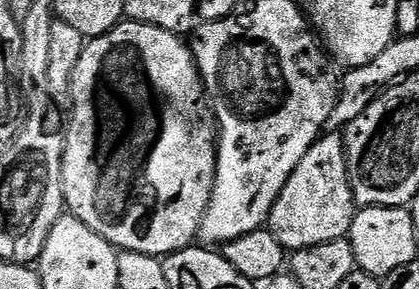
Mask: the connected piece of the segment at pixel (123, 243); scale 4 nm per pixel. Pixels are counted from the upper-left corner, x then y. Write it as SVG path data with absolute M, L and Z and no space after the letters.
M123 20L113 26L107 34L87 41L84 52L76 64L76 72L72 76L70 97L74 115L69 115L68 129L65 131L66 151L62 161L62 183L66 197L65 209L74 214L92 232L104 236L119 251L131 250L144 252L155 256L169 256L178 250L185 250L191 245L193 238L199 237L202 221L214 191L214 169L218 166L216 157L216 126L206 119L202 111L202 90L204 83L198 71L198 64L194 61L194 54L185 41L181 42L179 35L173 30L165 30L159 26L149 26L147 22Z

